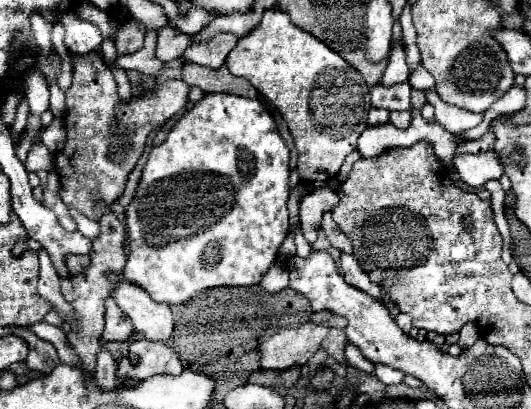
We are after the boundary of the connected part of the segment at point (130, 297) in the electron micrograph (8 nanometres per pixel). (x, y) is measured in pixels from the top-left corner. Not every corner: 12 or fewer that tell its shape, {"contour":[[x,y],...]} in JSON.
{"contour":[[126,280],[112,298],[148,340],[168,342],[174,320],[158,304]]}

